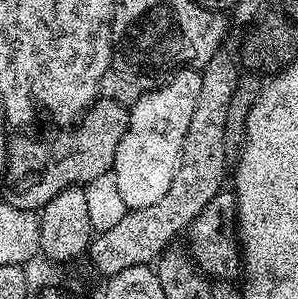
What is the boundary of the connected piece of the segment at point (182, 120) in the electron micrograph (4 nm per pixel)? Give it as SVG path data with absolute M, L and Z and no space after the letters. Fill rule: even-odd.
M186 67L176 70L166 81L169 81L166 85L161 85L150 93L149 90L142 92L139 100L129 109L129 126L119 143L119 151L115 151L115 163L111 172L127 209L151 207L151 203L163 199L171 187L171 179L175 179L175 167L179 167L183 139L187 135L187 126L191 124L191 114L195 111L195 99L199 99L201 74L196 68Z

